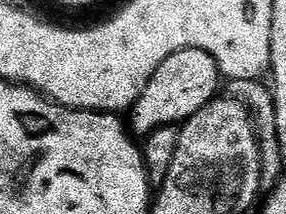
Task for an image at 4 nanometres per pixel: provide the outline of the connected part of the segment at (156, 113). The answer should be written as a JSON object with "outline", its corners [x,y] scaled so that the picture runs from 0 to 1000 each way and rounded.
{"outline":[[[633,229],[563,285],[535,360],[479,453],[469,500],[455,505],[455,607],[476,636],[510,640],[556,593],[636,584],[671,556],[717,486],[755,458],[769,425],[773,355],[759,285],[745,285],[745,266],[703,229]]]}

